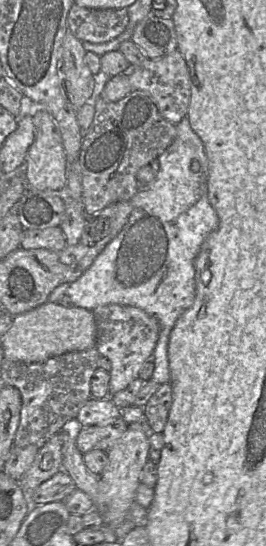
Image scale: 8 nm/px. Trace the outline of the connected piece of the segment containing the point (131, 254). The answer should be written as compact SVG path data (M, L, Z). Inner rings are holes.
M188 117L176 125L176 136L172 144L157 158L159 171L155 180L148 186L140 186L130 199L132 212L127 223L95 258L90 267L74 282L57 286L48 297L49 302L59 295L68 296L72 306L93 311L108 304L120 304L140 308L156 318L159 336L152 357L154 370L151 380L160 384L170 384L170 370L167 357L169 335L180 315L194 302L196 293L195 259L206 237L219 226L219 217L208 196L208 158L199 136L192 130ZM198 160L200 170L193 172L191 162Z

